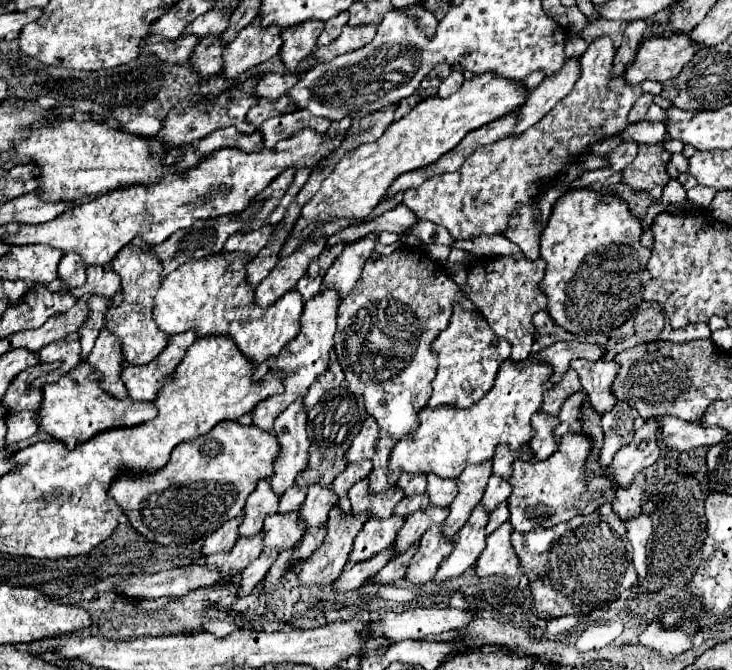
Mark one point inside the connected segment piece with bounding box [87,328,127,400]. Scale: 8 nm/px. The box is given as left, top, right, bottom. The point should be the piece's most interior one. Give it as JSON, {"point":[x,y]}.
{"point":[105,358]}

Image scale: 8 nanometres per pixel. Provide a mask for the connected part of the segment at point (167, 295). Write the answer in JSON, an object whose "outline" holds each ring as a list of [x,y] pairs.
{"outline":[[[217,254],[209,256],[209,260],[181,264],[181,268],[163,280],[155,294],[155,324],[169,336],[187,330],[197,332],[197,328],[199,336],[229,336],[253,366],[277,358],[299,332],[303,300],[295,290],[291,290],[269,306],[269,310],[255,310],[253,304],[241,306],[241,300],[253,300],[253,288],[245,282],[245,262],[249,260],[251,256],[245,254]]]}

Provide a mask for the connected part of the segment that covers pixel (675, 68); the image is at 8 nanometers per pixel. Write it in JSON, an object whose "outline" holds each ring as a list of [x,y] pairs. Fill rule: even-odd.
{"outline":[[[651,36],[645,38],[635,54],[635,62],[627,64],[623,80],[627,84],[641,84],[643,80],[665,82],[675,78],[681,68],[693,58],[699,48],[689,36]]]}

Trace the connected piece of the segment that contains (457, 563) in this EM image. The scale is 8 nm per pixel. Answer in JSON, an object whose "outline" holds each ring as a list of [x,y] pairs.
{"outline":[[[477,504],[477,508],[471,512],[465,526],[457,532],[455,546],[453,546],[451,554],[439,564],[433,582],[441,584],[441,582],[447,582],[451,578],[457,578],[467,568],[471,568],[475,564],[475,560],[479,558],[479,554],[485,548],[487,520],[489,520],[489,516],[485,516],[485,510]]]}

